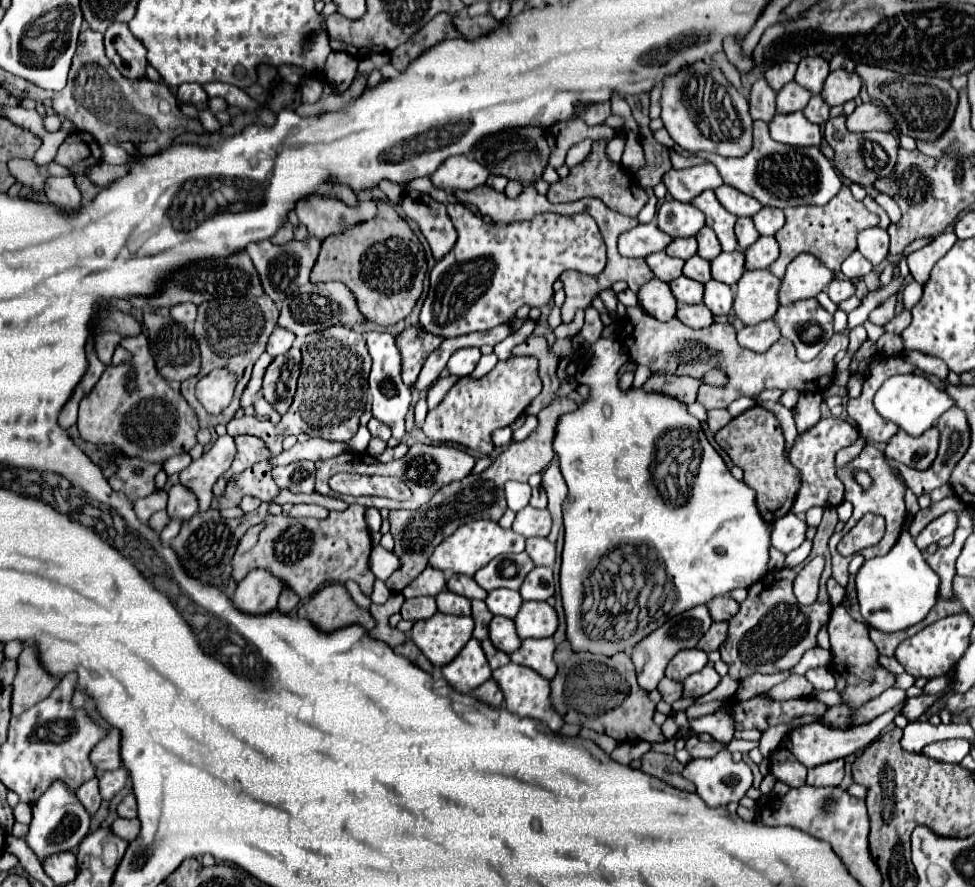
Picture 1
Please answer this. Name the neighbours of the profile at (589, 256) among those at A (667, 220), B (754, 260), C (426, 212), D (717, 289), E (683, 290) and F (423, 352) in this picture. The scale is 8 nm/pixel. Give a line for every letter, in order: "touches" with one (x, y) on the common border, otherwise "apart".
A: apart
B: apart
C: touches (456, 232)
D: apart
E: apart
F: touches (432, 333)

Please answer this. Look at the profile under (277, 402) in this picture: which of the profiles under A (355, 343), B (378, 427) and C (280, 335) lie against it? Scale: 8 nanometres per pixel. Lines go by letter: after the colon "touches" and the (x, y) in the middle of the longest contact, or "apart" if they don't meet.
A: touches (295, 388)
B: apart
C: touches (284, 354)

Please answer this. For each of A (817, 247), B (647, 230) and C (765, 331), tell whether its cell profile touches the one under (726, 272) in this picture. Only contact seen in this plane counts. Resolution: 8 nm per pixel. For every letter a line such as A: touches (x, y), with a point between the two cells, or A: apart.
A: apart
B: apart
C: apart

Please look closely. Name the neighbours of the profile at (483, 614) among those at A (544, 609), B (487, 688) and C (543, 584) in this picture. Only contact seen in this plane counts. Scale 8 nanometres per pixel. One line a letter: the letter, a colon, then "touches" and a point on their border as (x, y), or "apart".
A: apart
B: apart
C: apart

